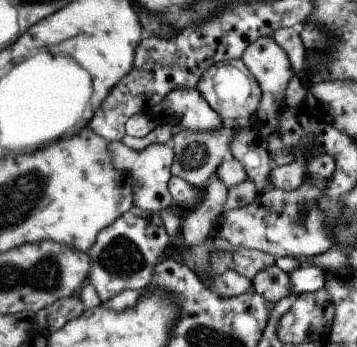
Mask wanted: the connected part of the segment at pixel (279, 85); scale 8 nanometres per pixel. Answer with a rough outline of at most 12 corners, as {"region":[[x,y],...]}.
{"region":[[260,37],[240,59],[260,86],[254,116],[267,135],[278,128],[294,73],[272,37]]}

